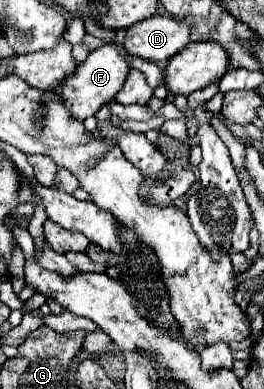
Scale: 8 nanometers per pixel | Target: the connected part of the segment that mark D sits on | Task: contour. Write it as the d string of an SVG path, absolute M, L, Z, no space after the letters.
M153 16L125 30L123 46L129 56L165 62L189 44L189 26L171 16Z

